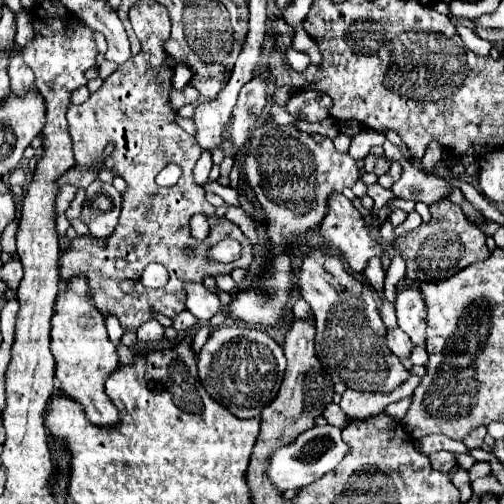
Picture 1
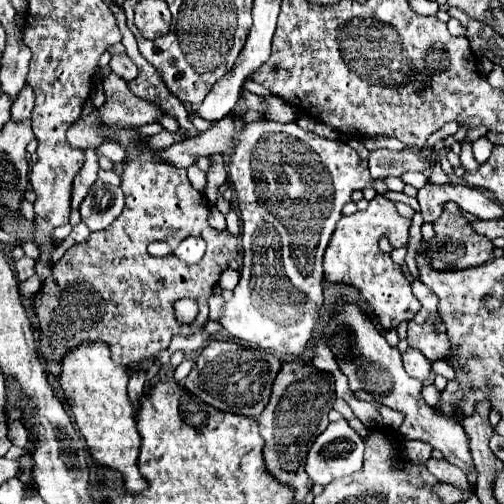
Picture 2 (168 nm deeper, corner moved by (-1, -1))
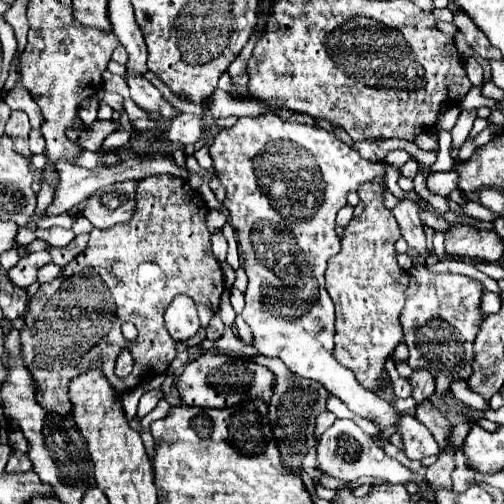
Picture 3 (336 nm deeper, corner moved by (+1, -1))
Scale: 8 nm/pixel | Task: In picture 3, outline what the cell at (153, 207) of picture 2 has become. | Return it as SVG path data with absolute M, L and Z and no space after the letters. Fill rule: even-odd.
M153 176L139 180L137 210L131 222L121 224L119 228L94 228L89 236L87 250L73 262L69 262L59 278L39 286L37 294L27 306L25 326L21 330L21 358L25 360L29 372L33 372L33 378L37 380L37 404L59 416L69 416L73 414L73 404L67 392L69 380L73 376L79 376L89 368L101 368L113 390L117 394L123 394L127 390L133 390L135 386L141 386L141 382L145 380L165 374L167 366L173 362L177 352L187 350L183 346L201 344L205 340L205 328L219 310L221 294L225 290L223 270L211 252L211 234L205 226L207 212L207 204L203 210L203 198L193 188L189 190L187 180L173 176ZM179 294L185 294L195 302L201 322L197 334L183 342L175 342L169 336L163 320L167 306ZM125 322L133 322L139 330L139 340L133 344L127 342L121 334L121 324ZM123 348L127 348L133 356L133 372L129 378L117 378L113 374L115 360Z

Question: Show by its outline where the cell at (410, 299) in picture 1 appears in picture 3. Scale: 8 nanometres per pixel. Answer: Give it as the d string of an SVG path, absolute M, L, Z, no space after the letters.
M417 264L409 270L405 296L407 302L401 312L401 326L405 344L409 346L409 366L411 370L431 372L437 384L437 396L445 398L451 392L451 382L469 380L473 374L471 346L483 318L483 284L463 274L433 274L425 264Z

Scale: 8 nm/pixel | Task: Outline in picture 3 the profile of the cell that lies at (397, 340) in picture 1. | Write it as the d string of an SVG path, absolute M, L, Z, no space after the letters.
M413 372L409 380L413 384L413 398L417 404L421 404L421 400L431 400L431 394L435 392L435 380L429 372Z

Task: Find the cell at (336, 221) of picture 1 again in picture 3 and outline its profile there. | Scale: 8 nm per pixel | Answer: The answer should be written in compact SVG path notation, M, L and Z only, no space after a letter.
M379 181L365 183L358 189L365 209L345 228L341 252L329 260L325 272L325 288L337 312L335 358L341 364L349 364L359 384L375 392L391 384L385 374L385 362L397 344L403 342L399 312L405 304L405 290L409 284L407 272L397 264L395 242L401 237L400 228L393 212L383 206L383 186Z

